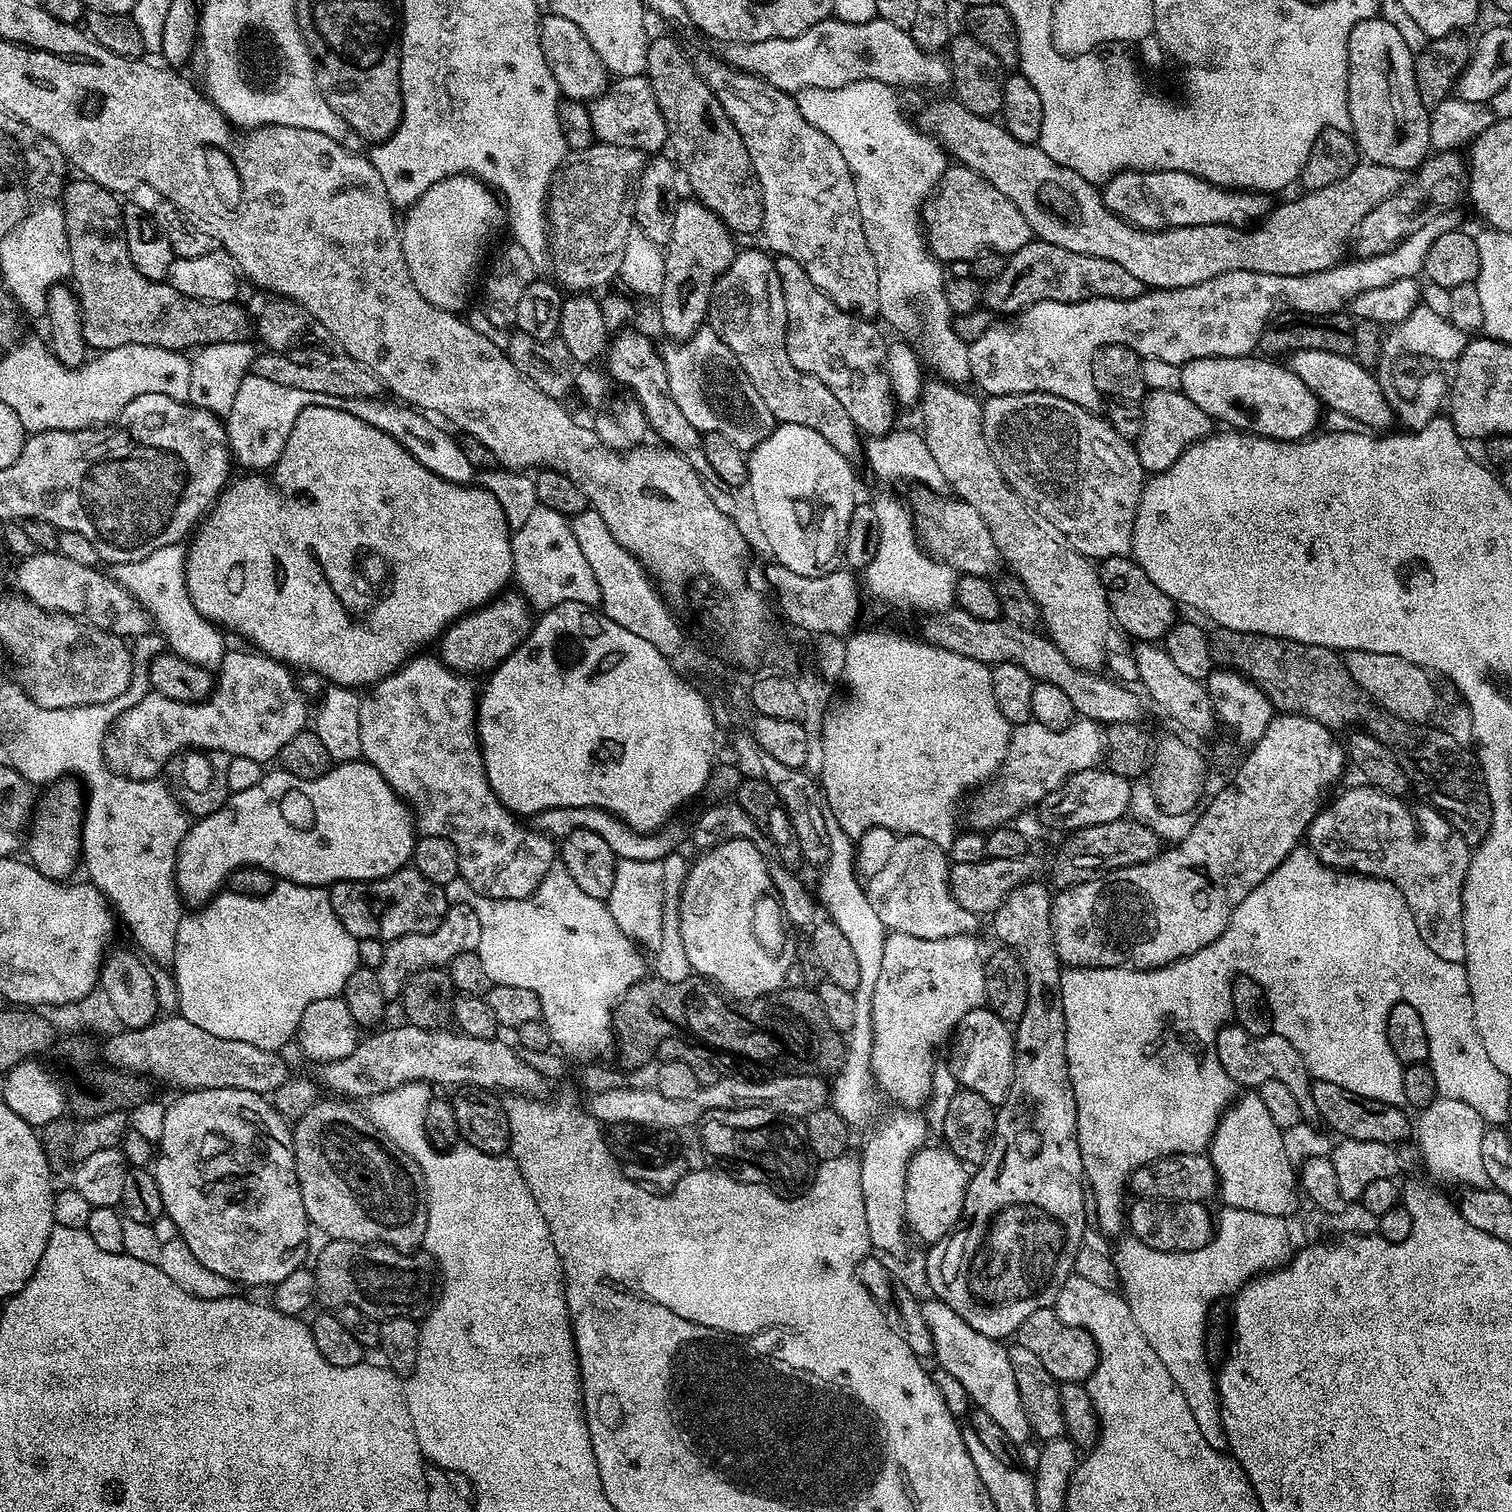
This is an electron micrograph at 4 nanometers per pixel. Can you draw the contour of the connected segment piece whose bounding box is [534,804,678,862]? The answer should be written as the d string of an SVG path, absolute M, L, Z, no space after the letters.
M564 806L551 808L540 812L534 818L534 827L537 832L552 837L553 841L564 840L576 830L590 830L590 834L598 834L598 838L606 841L606 846L614 850L617 860L637 860L638 862L659 862L671 852L677 851L676 836L669 830L657 830L655 832L636 832L625 820L615 816L613 812L607 812L605 808L591 808L590 806Z

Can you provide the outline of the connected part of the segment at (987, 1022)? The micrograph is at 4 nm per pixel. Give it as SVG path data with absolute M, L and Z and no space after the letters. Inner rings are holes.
M986 1006L971 1010L961 1019L955 1040L950 1067L957 1085L974 1094L982 1094L982 1098L993 1106L1003 1104L1014 1078L1014 1032L1009 1021L998 1018L998 1014Z

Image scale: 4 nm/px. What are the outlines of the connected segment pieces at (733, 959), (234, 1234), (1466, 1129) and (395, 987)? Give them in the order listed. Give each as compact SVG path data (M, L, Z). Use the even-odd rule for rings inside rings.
M745 839L727 840L709 848L691 861L686 882L680 888L682 946L686 946L686 958L690 958L692 971L736 1002L777 991L785 983L784 975L792 964L788 936L784 933L784 912L772 887L769 861L764 861L760 851L757 845Z
M198 1090L197 1092L184 1092L171 1105L164 1110L162 1122L162 1138L158 1145L158 1155L154 1160L154 1175L158 1182L158 1194L162 1194L162 1206L164 1216L172 1219L172 1224L177 1228L179 1239L190 1246L190 1254L206 1266L206 1270L212 1270L214 1274L222 1274L222 1278L232 1281L233 1285L249 1284L252 1288L260 1288L263 1284L275 1286L294 1274L305 1263L304 1256L296 1252L308 1240L310 1233L310 1221L306 1214L306 1206L302 1206L302 1190L298 1186L296 1177L296 1163L294 1162L294 1146L292 1145L292 1128L289 1121L281 1116L275 1103L265 1098L259 1092L250 1090Z
M1438 1098L1429 1108L1423 1109L1419 1113L1418 1132L1420 1128L1420 1152L1424 1155L1424 1164L1440 1180L1457 1180L1460 1186L1471 1186L1482 1188L1488 1184L1486 1166L1482 1166L1482 1138L1486 1131L1484 1119L1478 1114L1478 1110L1473 1110L1471 1106L1466 1106L1466 1102L1455 1100L1454 1098Z
M453 903L442 922L434 930L426 934L406 934L397 940L387 941L384 945L385 954L382 964L376 970L378 982L382 982L382 994L385 1001L392 1002L403 992L408 979L424 968L439 968L446 966L458 954L474 952L478 946L478 937L482 934L478 916L468 904Z

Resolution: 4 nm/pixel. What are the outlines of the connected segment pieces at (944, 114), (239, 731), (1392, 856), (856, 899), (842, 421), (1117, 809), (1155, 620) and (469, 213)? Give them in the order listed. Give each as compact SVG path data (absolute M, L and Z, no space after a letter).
M955 99L938 101L933 108L928 108L921 114L920 120L923 131L931 134L949 157L957 156L960 159L957 161L963 167L974 170L982 178L986 178L986 182L990 182L994 190L1002 190L1002 194L1006 194L1006 198L1010 198L1010 202L1014 202L1014 206L1022 210L1035 239L1062 246L1062 250L1074 250L1074 254L1110 258L1110 262L1118 262L1118 266L1134 274L1134 278L1138 278L1138 282L1142 282L1148 290L1194 286L1198 282L1218 278L1218 274L1226 274L1230 270L1254 270L1279 276L1305 276L1311 272L1324 272L1327 268L1334 268L1345 259L1344 243L1353 239L1366 214L1370 214L1370 210L1377 208L1382 201L1399 192L1402 187L1402 174L1396 168L1371 162L1357 162L1354 170L1350 170L1346 178L1334 182L1334 186L1322 186L1322 190L1313 192L1305 191L1300 194L1304 196L1298 197L1297 200L1288 200L1277 208L1275 205L1255 226L1203 224L1146 232L1112 213L1104 204L1101 189L1082 178L1082 174L1074 174L1074 170L1054 162L1054 158L1050 158L1050 154L1046 154L1037 145L1018 142L1014 134L1005 130L1003 123L974 114Z
M255 650L248 652L225 651L224 660L218 665L214 676L214 687L211 696L205 700L187 704L174 702L174 698L166 698L162 694L148 690L137 699L128 712L121 712L104 739L104 758L109 768L120 776L128 776L132 780L154 780L167 769L172 757L181 755L185 750L207 750L209 753L228 752L229 757L241 756L254 758L261 762L275 761L279 757L282 746L294 738L294 734L305 731L310 724L310 708L302 689L296 685L292 677L293 669L272 660Z
M1371 786L1363 787L1348 788L1332 805L1329 803L1321 807L1308 828L1307 847L1311 848L1312 853L1326 866L1338 868L1341 872L1354 872L1361 876L1388 880L1398 886L1402 898L1406 898L1410 906L1412 917L1418 926L1418 934L1422 934L1422 942L1426 942L1426 946L1430 946L1430 950L1434 950L1438 958L1463 964L1466 958L1466 938L1462 894L1468 863L1472 860L1469 841L1439 808L1423 806L1424 808L1415 812L1407 804L1407 799Z
M827 804L822 808L822 818L825 819L826 834L830 852L827 862L823 865L824 874L820 878L820 884L816 894L819 903L826 906L827 915L833 919L842 934L849 939L850 946L857 958L858 963L858 986L854 993L860 996L860 992L874 992L878 982L879 971L882 970L882 950L884 949L884 938L886 930L882 926L881 919L875 914L874 908L870 906L866 898L863 883L861 882L855 866L856 844L853 837L850 837L842 830L838 818Z
M756 248L749 252L737 251L734 262L730 262L730 266L717 278L712 288L712 297L708 299L707 323L726 342L726 346L730 346L734 358L738 358L738 366L746 370L746 378L750 378L754 390L758 390L758 398L766 402L770 414L774 414L779 423L810 426L810 430L822 434L822 438L826 438L826 442L830 442L838 454L855 457L855 452L857 455L861 451L862 436L856 431L850 414L846 414L838 398L826 390L822 381L809 372L798 370L798 366L794 366L786 354L786 302L782 298L775 259L767 251L764 252L759 252Z
M1107 767L1087 768L1070 777L1058 790L1046 793L1038 805L1038 815L1045 825L1053 824L1056 828L1068 828L1067 830L1122 820L1129 815L1132 784L1133 781L1129 777Z
M1131 555L1111 556L1105 560L1099 561L1098 571L1100 581L1104 584L1106 598L1108 599L1108 608L1112 611L1112 618L1115 627L1120 627L1122 631L1129 632L1140 642L1160 642L1168 635L1172 625L1177 623L1178 605L1138 566Z
M461 175L446 178L428 190L411 207L407 209L408 217L402 220L400 229L400 241L402 242L402 254L406 262L406 270L412 279L412 285L436 308L447 312L459 313L460 308L468 304L468 295L472 287L477 287L478 277L482 272L480 259L484 256L484 247L488 239L502 228L505 219L505 210L496 192L473 176Z

